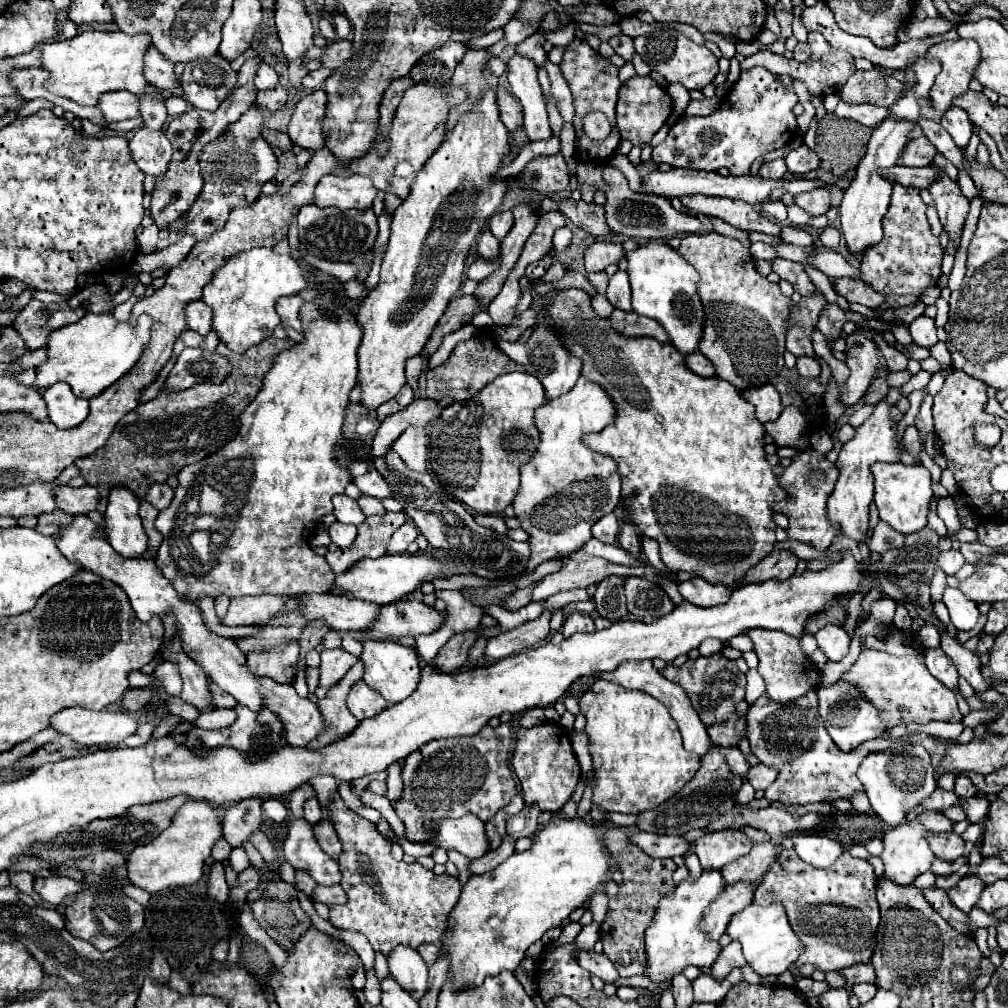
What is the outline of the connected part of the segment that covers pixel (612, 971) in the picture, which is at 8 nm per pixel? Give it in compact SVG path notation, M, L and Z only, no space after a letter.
M582 952L576 956L578 962L582 966L586 966L586 970L594 976L598 976L600 980L604 980L606 984L616 984L620 980L620 974L614 966L614 962L610 962L610 958L606 958L606 954L596 954L596 952Z

